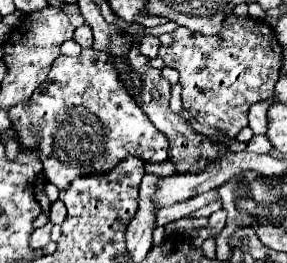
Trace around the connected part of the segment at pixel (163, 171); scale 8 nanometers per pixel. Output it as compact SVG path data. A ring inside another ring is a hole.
M169 160L163 163L145 163L144 168L146 173L156 174L163 178L177 173L175 166Z

